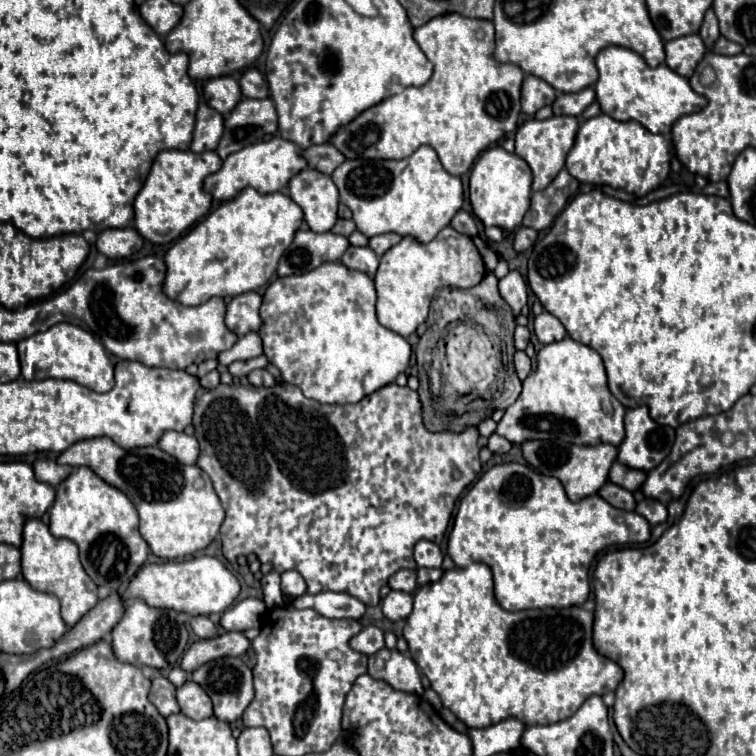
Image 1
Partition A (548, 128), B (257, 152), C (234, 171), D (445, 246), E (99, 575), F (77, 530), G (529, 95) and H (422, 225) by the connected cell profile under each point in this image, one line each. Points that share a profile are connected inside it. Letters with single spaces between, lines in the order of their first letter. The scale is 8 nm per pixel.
A
B C
D
E F
G
H

